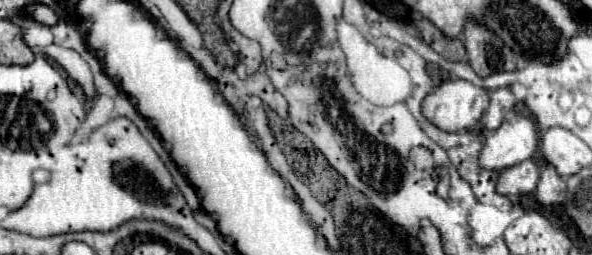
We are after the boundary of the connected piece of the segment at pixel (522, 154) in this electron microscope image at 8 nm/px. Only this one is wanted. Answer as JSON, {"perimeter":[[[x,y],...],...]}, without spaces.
{"perimeter":[[[509,114],[501,126],[485,136],[479,156],[481,168],[501,172],[529,160],[537,150],[537,128],[531,118]]]}

